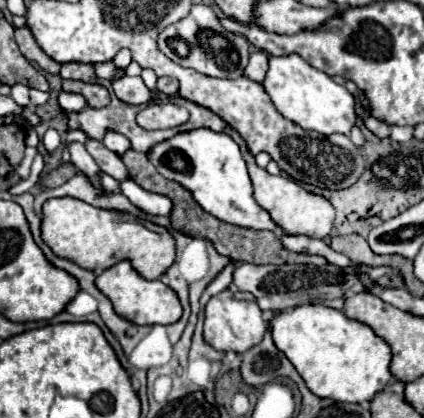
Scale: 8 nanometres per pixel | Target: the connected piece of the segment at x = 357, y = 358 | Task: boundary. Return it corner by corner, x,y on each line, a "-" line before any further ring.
300,304
290,310
276,312
270,318
270,328
276,348
294,364
294,368
306,382
308,390
318,398
330,398
334,402
364,402
372,400
372,396
392,380
392,352
388,344
384,344
384,340
380,340
366,324
346,318
340,310
328,308
324,304

